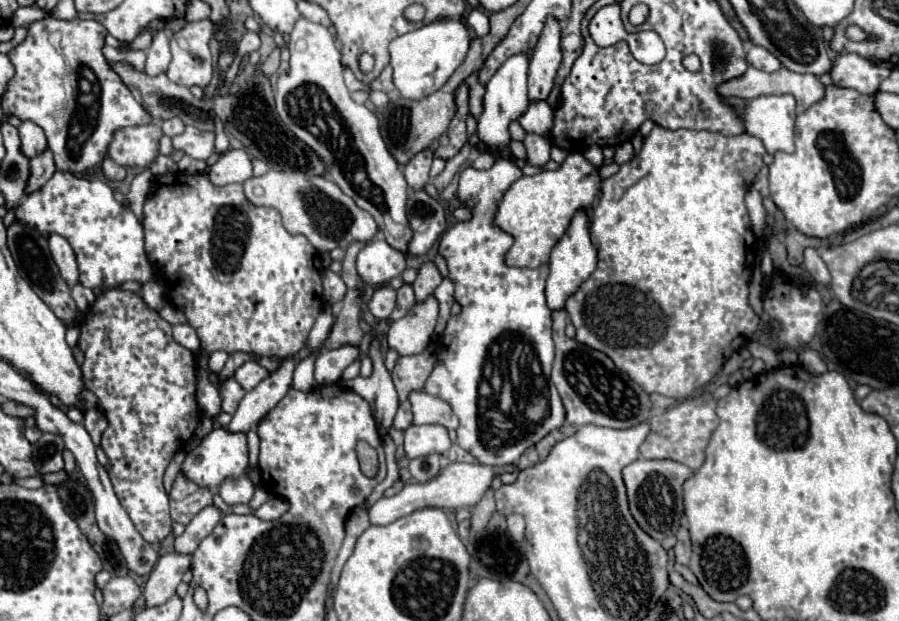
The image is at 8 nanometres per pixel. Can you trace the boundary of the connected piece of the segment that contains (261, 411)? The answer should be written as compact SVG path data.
M295 357L284 359L280 363L280 369L270 373L260 387L254 387L244 395L244 399L238 405L238 411L234 413L230 425L226 427L230 433L248 433L276 403L288 393L292 385L292 371L295 370L298 361Z

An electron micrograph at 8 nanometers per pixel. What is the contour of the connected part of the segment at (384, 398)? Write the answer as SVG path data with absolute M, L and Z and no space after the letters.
M372 337L370 341L370 359L374 363L374 371L370 377L354 377L350 381L342 381L342 385L360 397L364 397L372 405L372 415L378 423L380 435L386 435L392 427L392 419L396 415L398 407L398 395L392 383L390 373L384 367L384 357L380 353L380 341L378 337Z

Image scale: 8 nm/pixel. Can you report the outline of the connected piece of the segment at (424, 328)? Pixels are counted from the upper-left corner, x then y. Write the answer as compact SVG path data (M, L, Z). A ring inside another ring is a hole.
M428 297L424 303L416 303L414 309L394 321L388 329L388 347L398 355L418 355L422 353L434 333L438 319L438 303L434 297Z

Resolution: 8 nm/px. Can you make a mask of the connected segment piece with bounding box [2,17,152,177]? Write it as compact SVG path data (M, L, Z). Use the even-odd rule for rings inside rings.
M46 17L42 21L32 23L28 27L28 37L24 39L24 43L20 43L8 53L16 67L16 75L10 79L8 91L2 99L4 115L16 115L22 121L32 121L44 129L58 171L68 171L72 175L86 173L94 177L98 163L106 157L108 143L116 129L152 123L144 107L140 107L140 103L132 99L132 93L108 67L106 57L102 55L106 35L108 31L98 21L58 21Z

